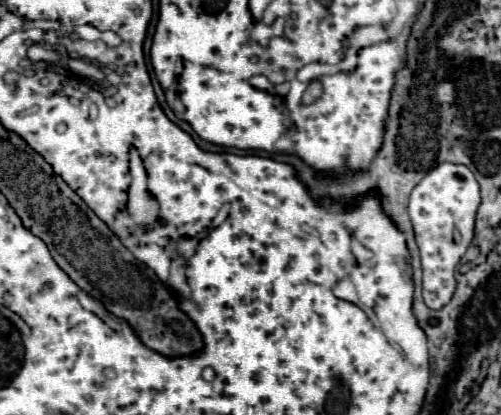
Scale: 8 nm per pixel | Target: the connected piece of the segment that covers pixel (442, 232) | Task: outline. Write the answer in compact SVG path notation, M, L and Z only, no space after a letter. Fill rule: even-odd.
M443 163L429 171L413 189L409 217L423 265L423 299L427 307L443 307L455 293L455 267L473 239L475 213L479 207L479 185L465 165Z

